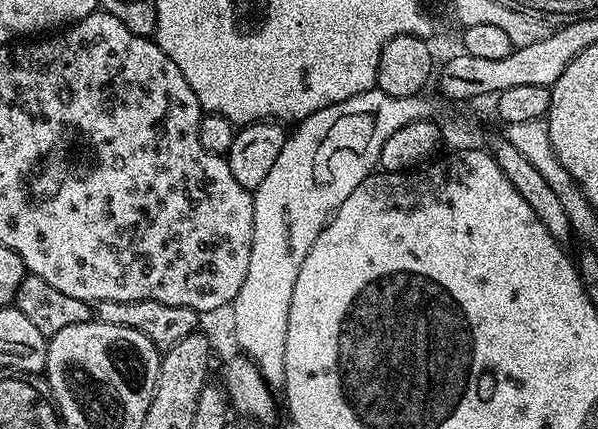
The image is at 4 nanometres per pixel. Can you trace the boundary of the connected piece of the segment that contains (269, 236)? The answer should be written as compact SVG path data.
M375 86L364 94L356 94L356 98L348 98L344 102L336 102L332 106L324 106L324 110L316 110L316 114L307 116L305 120L297 121L295 128L298 129L295 132L291 131L287 135L284 142L284 150L280 150L280 158L276 158L276 162L272 166L272 171L264 178L264 182L260 182L258 188L253 189L254 225L252 226L252 258L248 258L247 274L232 305L235 308L236 337L239 349L241 349L247 359L251 360L258 367L260 374L266 380L267 384L270 385L271 389L281 389L286 382L284 346L288 338L288 310L292 306L292 290L296 290L296 278L300 274L300 266L304 266L304 258L308 258L308 250L312 250L316 238L325 230L330 217L334 215L335 210L344 202L344 198L348 198L348 194L352 194L352 190L356 190L356 186L360 186L360 182L364 182L364 178L368 178L371 172L379 167L378 159L380 158L380 150L384 150L384 142L388 142L388 138L392 134L396 134L396 130L400 130L400 126L404 126L408 122L416 122L427 115L426 104L422 99L423 97L421 95L396 98L392 94L384 94Z

